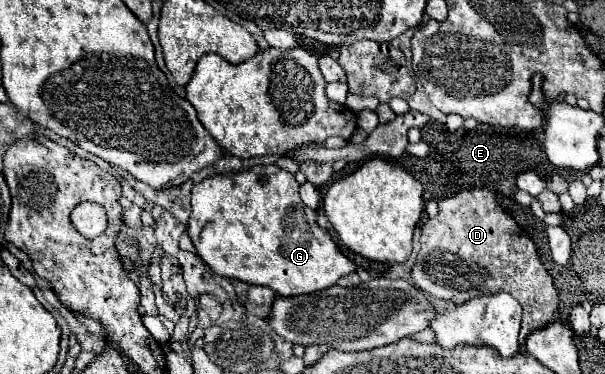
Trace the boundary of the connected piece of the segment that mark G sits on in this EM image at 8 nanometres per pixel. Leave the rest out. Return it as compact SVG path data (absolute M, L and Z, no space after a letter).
M274 164L254 166L238 174L210 176L192 188L192 214L188 220L188 236L194 242L196 254L218 276L242 280L256 286L268 286L278 296L300 296L326 290L334 286L342 276L348 276L356 270L354 262L338 250L330 234L318 226L316 218L316 210L308 208L300 200L294 174Z

